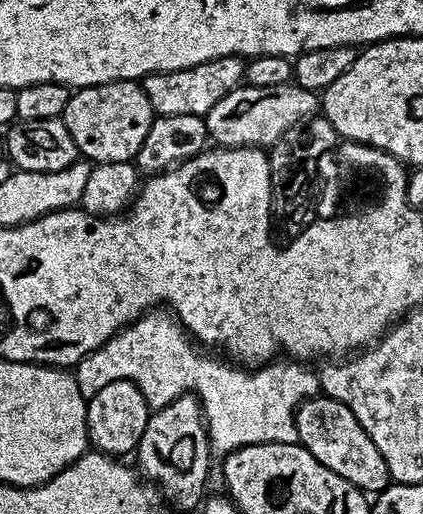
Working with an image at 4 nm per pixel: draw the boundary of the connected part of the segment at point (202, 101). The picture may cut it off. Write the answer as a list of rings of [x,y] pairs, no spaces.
[[[237,55],[221,57],[215,61],[203,61],[194,67],[186,67],[169,73],[152,73],[143,78],[144,94],[150,99],[153,114],[198,115],[207,118],[210,107],[218,103],[230,91],[234,91],[245,80],[246,61]]]

